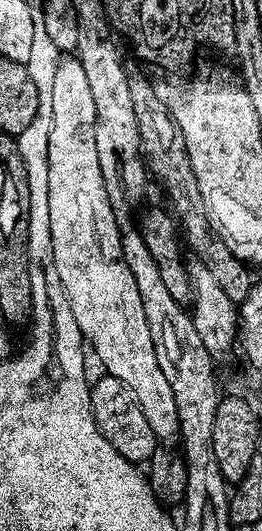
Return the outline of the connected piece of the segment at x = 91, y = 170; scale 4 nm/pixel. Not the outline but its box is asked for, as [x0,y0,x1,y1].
[47,58,181,441]

